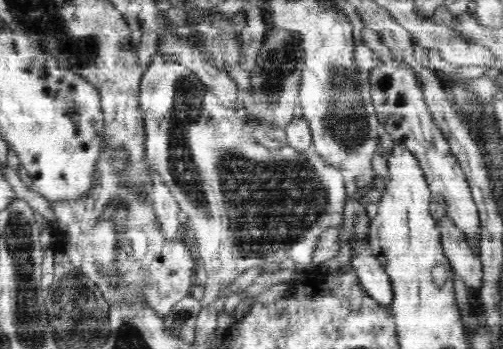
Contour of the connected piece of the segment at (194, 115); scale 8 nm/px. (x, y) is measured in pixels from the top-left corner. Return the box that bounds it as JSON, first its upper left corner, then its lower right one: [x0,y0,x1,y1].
[138,54,349,306]

